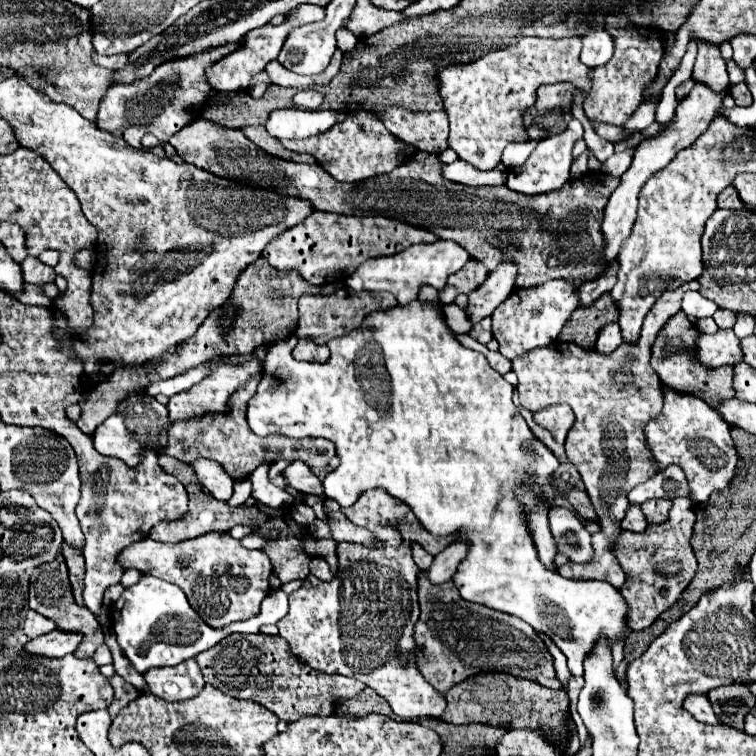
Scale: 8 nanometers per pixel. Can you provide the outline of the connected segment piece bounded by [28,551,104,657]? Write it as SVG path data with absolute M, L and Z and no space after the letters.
M58 551L54 561L44 563L44 565L34 569L30 583L28 583L28 603L30 603L30 609L38 611L40 615L44 615L48 619L54 619L58 623L58 629L82 631L84 641L80 643L80 647L76 651L78 657L92 657L94 651L104 643L104 633L102 633L96 617L92 615L92 611L86 611L86 607L76 605L76 601L72 597L72 589L70 589L70 581L68 581L68 569L66 569L62 551Z

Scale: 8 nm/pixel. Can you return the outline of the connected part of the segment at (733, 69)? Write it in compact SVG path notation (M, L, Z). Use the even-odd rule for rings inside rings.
M732 59L727 62L726 66L727 66L727 72L729 75L729 81L732 85L735 85L744 81L743 69L740 69L740 67L738 67Z

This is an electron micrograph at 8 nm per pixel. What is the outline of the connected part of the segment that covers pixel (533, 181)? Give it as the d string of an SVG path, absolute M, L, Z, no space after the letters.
M572 118L564 133L542 139L522 167L510 169L510 173L507 175L506 187L516 191L516 193L524 193L524 195L540 195L540 193L550 193L550 191L560 189L570 179L572 147L574 147L576 139L583 137L583 133L584 129L580 122Z

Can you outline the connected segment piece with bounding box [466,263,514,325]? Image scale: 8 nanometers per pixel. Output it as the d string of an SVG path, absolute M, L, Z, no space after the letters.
M500 263L488 279L468 295L466 317L472 325L492 315L492 311L514 291L514 263Z

